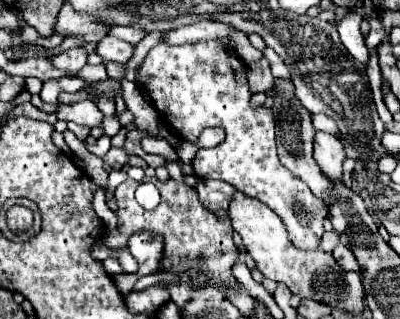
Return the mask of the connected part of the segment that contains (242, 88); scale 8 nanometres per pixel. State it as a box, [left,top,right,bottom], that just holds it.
[137,41,327,251]

